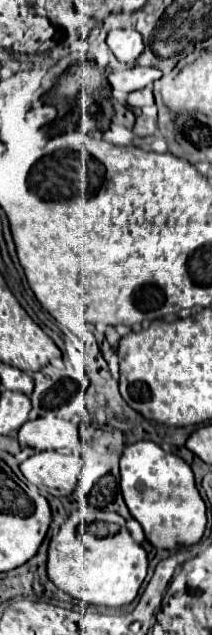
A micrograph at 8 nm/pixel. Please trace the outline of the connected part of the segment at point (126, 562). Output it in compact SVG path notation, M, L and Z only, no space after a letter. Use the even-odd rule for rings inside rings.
M87 508L75 510L51 540L47 574L57 588L73 598L87 604L119 608L135 600L145 580L147 568L139 568L137 564L147 564L147 552L131 538L125 528L125 520L113 512ZM109 524L115 524L119 530L109 534Z

